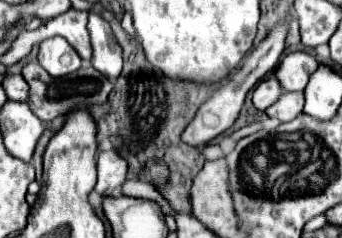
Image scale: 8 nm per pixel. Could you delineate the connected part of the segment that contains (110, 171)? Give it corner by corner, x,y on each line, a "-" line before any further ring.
114,149
100,151
98,153
98,183
94,191
100,195
112,195
112,191
126,181
126,171
128,171
126,159
118,157

